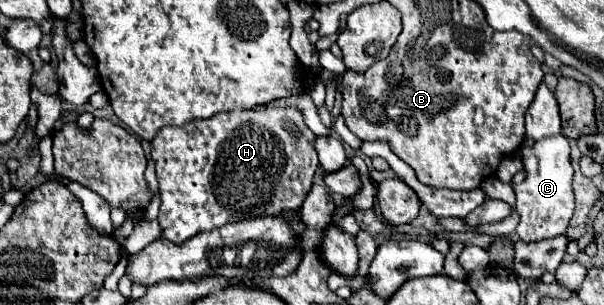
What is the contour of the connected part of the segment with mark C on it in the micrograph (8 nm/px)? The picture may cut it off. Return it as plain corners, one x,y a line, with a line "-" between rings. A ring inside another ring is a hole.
549,137
547,141
539,141
533,147
521,149
521,159
525,165
525,181
515,187
517,205
515,211
521,217
517,235
523,241
549,239
567,231
573,213
575,213
575,193
571,187
573,167
569,163
569,141
559,137

